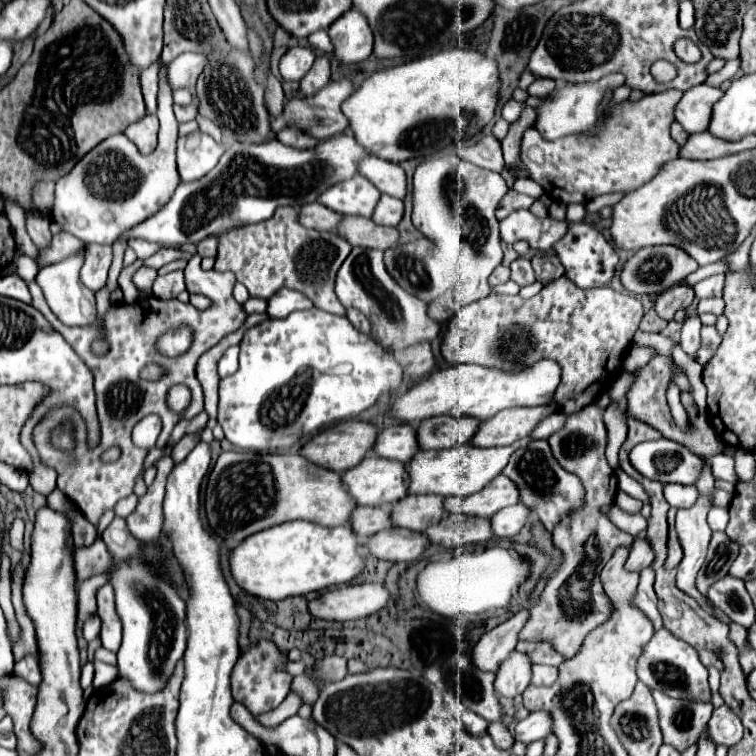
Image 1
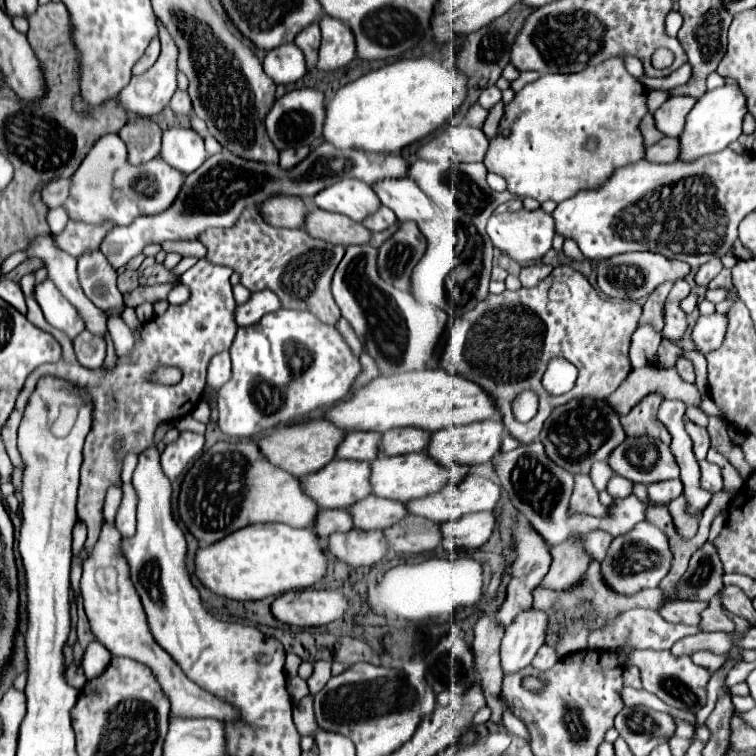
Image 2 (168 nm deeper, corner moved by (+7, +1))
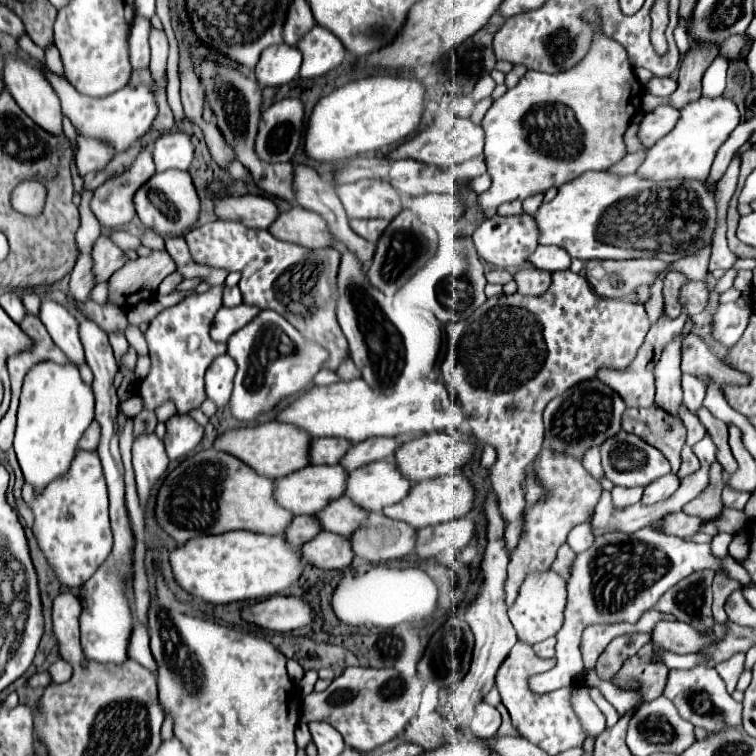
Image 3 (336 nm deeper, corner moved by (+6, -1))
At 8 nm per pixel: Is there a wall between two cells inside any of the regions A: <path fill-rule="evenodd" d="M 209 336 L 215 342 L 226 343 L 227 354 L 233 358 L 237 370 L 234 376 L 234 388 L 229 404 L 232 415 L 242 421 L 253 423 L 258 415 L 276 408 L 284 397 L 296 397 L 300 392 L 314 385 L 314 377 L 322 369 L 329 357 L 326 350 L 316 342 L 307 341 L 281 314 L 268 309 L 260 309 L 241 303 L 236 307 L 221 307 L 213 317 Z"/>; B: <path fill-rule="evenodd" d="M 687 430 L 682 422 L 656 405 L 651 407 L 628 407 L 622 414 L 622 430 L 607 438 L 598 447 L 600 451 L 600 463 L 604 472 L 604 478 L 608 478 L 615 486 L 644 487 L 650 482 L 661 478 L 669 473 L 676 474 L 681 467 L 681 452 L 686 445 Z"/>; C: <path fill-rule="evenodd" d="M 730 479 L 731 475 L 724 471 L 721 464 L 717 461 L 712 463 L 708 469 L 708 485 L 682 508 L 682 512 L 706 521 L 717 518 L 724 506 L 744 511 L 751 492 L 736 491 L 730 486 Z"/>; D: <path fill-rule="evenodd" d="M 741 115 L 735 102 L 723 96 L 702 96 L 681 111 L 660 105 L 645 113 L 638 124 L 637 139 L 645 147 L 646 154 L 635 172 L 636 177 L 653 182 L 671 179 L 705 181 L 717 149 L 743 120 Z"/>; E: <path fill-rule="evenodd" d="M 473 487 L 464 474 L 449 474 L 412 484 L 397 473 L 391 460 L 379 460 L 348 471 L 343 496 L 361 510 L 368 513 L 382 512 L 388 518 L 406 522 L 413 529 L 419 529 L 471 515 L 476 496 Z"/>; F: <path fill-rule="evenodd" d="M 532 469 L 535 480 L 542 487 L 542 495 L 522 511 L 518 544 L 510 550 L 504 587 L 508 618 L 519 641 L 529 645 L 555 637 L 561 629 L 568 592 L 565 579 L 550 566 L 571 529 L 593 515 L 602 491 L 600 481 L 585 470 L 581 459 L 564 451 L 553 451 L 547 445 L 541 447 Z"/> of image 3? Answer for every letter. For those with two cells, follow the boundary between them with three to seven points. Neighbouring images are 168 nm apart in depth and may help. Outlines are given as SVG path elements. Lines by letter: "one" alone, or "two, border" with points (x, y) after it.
A: two, border (260, 309), (249, 321), (233, 333), (226, 343)
B: two, border (622, 430), (634, 433), (652, 445), (668, 462), (671, 472)
C: two, border (724, 471), (721, 474), (723, 484), (720, 493), (720, 500), (724, 505)
D: two, border (680, 111), (673, 127), (645, 148)
E: two, border (413, 484), (400, 500), (387, 505), (381, 511)
F: two, border (549, 569), (531, 570), (522, 579), (517, 588), (517, 593), (508, 607)

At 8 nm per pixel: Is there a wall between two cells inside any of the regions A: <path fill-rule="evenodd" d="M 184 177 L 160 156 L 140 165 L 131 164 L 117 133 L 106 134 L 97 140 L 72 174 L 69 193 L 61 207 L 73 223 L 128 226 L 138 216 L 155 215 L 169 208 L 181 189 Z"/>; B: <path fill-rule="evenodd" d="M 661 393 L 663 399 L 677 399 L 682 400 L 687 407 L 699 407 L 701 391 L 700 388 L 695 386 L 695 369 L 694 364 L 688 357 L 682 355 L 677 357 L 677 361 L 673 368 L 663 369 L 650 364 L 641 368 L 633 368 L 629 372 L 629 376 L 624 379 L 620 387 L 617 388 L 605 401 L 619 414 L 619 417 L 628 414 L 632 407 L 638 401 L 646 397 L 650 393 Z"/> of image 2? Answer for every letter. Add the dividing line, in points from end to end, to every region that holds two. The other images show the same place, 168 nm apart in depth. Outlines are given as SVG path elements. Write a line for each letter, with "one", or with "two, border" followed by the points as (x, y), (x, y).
A: one
B: two, border (674, 365), (677, 373), (683, 379), (694, 383)

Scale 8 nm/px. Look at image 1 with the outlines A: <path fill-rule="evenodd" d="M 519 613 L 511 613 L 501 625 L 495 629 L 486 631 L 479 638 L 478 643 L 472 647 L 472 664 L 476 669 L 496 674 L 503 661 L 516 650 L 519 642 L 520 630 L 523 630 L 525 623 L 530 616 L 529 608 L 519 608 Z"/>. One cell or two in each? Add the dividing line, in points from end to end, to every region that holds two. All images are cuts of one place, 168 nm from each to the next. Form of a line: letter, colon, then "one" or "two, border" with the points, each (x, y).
A: one

